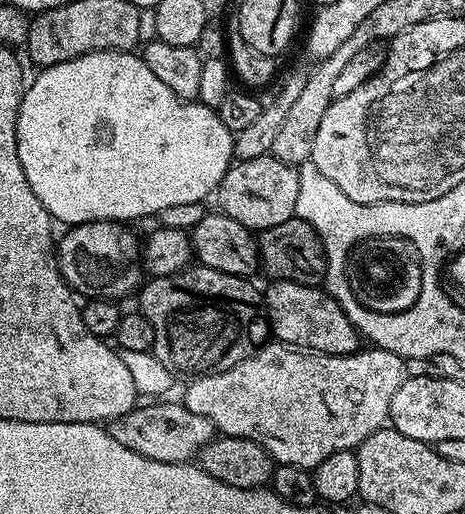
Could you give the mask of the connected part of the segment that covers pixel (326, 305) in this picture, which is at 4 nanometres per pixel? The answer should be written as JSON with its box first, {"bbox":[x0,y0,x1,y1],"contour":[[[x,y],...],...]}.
{"bbox":[263,281,357,354],"contour":[[[274,281],[272,285],[269,291],[264,291],[263,305],[272,337],[278,343],[318,354],[357,353],[357,329],[351,324],[351,320],[347,320],[341,305],[321,286],[278,281]]]}

